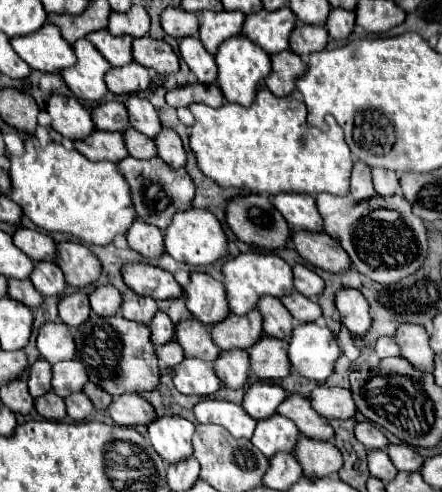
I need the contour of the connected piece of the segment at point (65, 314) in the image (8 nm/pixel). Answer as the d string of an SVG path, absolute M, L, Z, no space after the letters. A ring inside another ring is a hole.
M75 292L59 302L59 316L71 328L77 328L79 324L87 322L89 314L91 314L91 306L85 292Z

